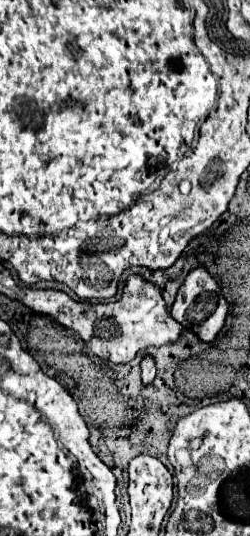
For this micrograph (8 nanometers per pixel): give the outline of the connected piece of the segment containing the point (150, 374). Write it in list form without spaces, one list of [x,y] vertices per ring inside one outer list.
[[[144,355],[142,359],[142,383],[148,385],[152,383],[156,377],[156,365],[154,365],[154,359],[150,355]]]

